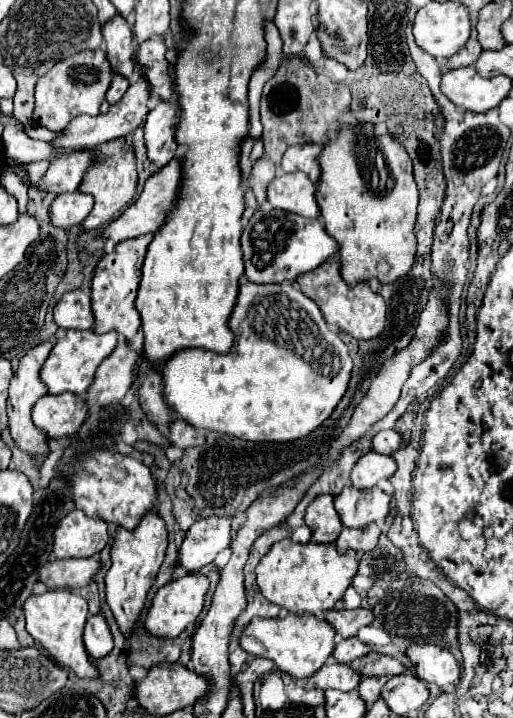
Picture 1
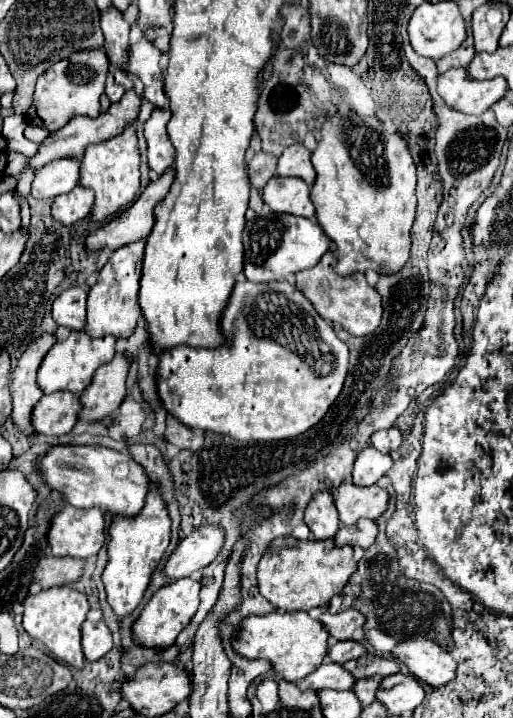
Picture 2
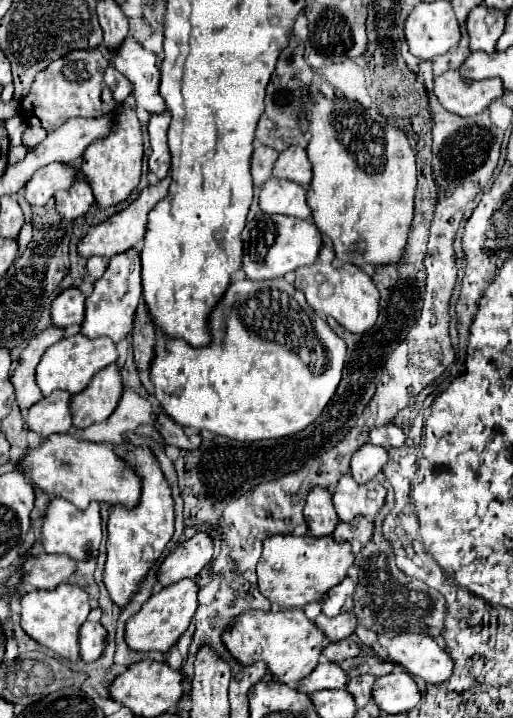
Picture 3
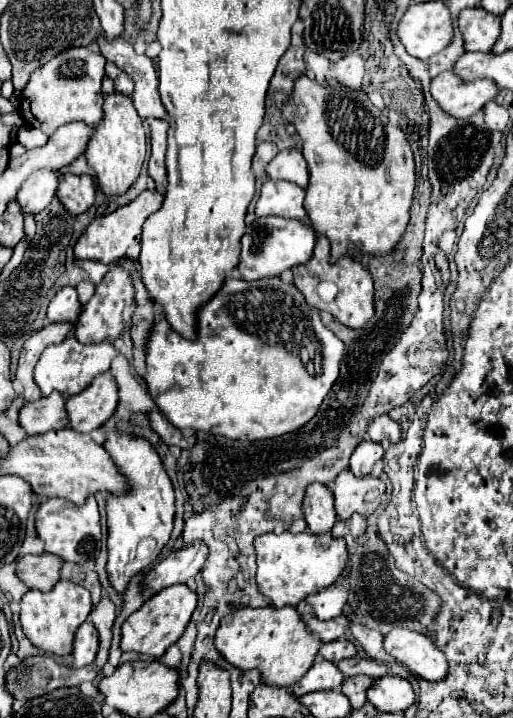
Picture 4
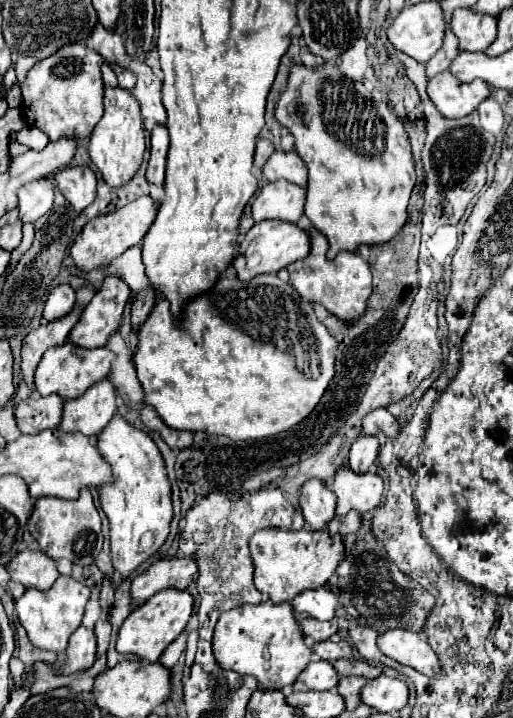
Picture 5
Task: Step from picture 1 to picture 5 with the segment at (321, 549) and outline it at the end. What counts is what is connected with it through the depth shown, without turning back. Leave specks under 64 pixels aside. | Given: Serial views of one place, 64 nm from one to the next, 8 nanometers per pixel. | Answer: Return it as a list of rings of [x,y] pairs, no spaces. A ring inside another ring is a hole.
[[[262,528],[250,538],[250,556],[254,562],[254,586],[266,594],[272,602],[290,602],[296,594],[308,590],[308,588],[320,588],[328,582],[328,578],[334,574],[338,562],[344,558],[344,542],[342,536],[330,536],[328,530],[282,530],[282,528]]]

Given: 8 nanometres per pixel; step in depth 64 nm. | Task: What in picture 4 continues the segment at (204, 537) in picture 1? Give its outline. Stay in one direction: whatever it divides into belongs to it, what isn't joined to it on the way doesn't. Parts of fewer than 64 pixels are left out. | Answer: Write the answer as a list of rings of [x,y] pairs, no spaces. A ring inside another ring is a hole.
[[[194,542],[188,548],[172,552],[168,558],[160,560],[142,580],[142,592],[160,592],[172,584],[192,584],[194,576],[202,570],[208,548],[202,542]]]

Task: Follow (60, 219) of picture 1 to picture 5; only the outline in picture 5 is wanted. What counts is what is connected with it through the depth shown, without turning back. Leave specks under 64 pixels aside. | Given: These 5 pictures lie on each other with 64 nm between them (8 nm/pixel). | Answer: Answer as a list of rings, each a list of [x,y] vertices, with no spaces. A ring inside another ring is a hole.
[[[64,168],[56,174],[56,186],[76,212],[88,208],[96,198],[96,174],[90,168]]]

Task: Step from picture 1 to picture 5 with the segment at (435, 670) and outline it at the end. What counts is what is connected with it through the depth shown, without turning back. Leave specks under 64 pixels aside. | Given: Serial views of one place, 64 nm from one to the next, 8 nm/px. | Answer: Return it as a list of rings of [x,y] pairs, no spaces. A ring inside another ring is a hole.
[[[394,628],[378,636],[378,648],[384,656],[410,666],[426,676],[432,676],[440,670],[440,662],[434,654],[434,650],[428,646],[426,640],[422,640],[416,632]]]

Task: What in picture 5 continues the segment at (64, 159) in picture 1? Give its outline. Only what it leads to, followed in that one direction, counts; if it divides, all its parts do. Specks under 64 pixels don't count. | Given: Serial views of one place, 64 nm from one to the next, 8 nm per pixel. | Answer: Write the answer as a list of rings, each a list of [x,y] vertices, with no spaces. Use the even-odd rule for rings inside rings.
[[[40,178],[28,186],[20,188],[18,194],[18,210],[20,210],[20,220],[26,224],[34,224],[38,218],[42,218],[54,200],[54,186],[50,180]]]

